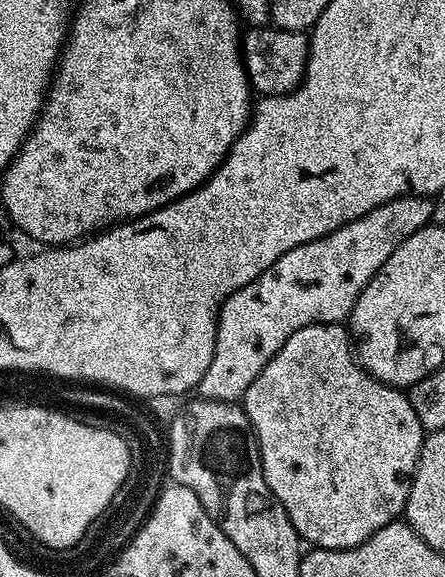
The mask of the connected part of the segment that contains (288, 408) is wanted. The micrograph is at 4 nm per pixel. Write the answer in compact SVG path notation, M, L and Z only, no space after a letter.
M313 322L310 326L300 328L300 332L292 332L284 348L280 348L280 352L276 352L276 356L268 360L260 376L252 380L248 392L240 399L240 405L246 411L248 420L254 426L254 435L258 438L264 480L268 480L268 488L272 488L284 512L288 512L288 520L292 520L299 539L303 543L319 550L351 550L352 547L367 542L373 534L380 532L380 528L395 521L405 511L406 501L410 495L410 482L414 478L414 470L418 467L424 431L416 412L412 412L409 397L401 389L387 386L379 378L373 378L362 367L356 357L355 347L352 345L352 335L343 323Z

